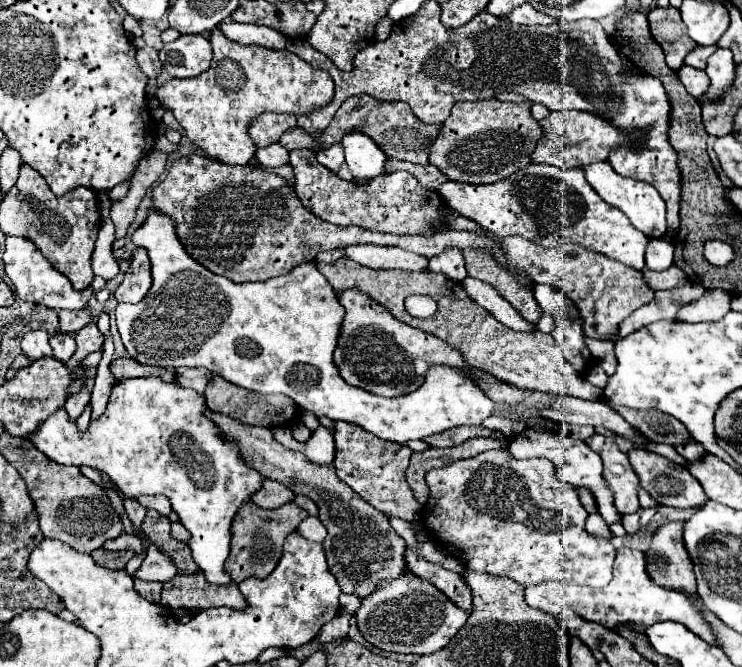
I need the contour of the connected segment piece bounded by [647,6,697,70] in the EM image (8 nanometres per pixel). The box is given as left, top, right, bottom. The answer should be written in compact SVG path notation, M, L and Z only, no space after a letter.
M673 6L653 8L647 18L651 36L665 52L667 66L671 66L671 70L679 70L683 66L685 56L697 46L695 40L687 36L687 26L683 24L679 10Z

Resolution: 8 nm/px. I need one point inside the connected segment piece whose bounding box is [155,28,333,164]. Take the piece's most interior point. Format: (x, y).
(214, 119)

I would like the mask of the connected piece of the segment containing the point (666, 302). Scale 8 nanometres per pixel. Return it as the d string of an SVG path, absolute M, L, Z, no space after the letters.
M691 282L671 288L671 290L657 292L649 304L645 304L643 308L637 308L631 316L627 316L627 320L623 320L623 324L619 324L619 340L651 322L675 320L679 308L701 298L703 292L705 292L703 286L697 286Z

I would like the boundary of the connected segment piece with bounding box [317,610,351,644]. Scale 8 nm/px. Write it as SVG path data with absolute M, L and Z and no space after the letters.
M339 610L337 616L319 630L317 640L325 644L325 642L333 642L337 638L343 638L347 634L347 630L349 630L349 620L351 620L351 614L345 612L345 610Z

